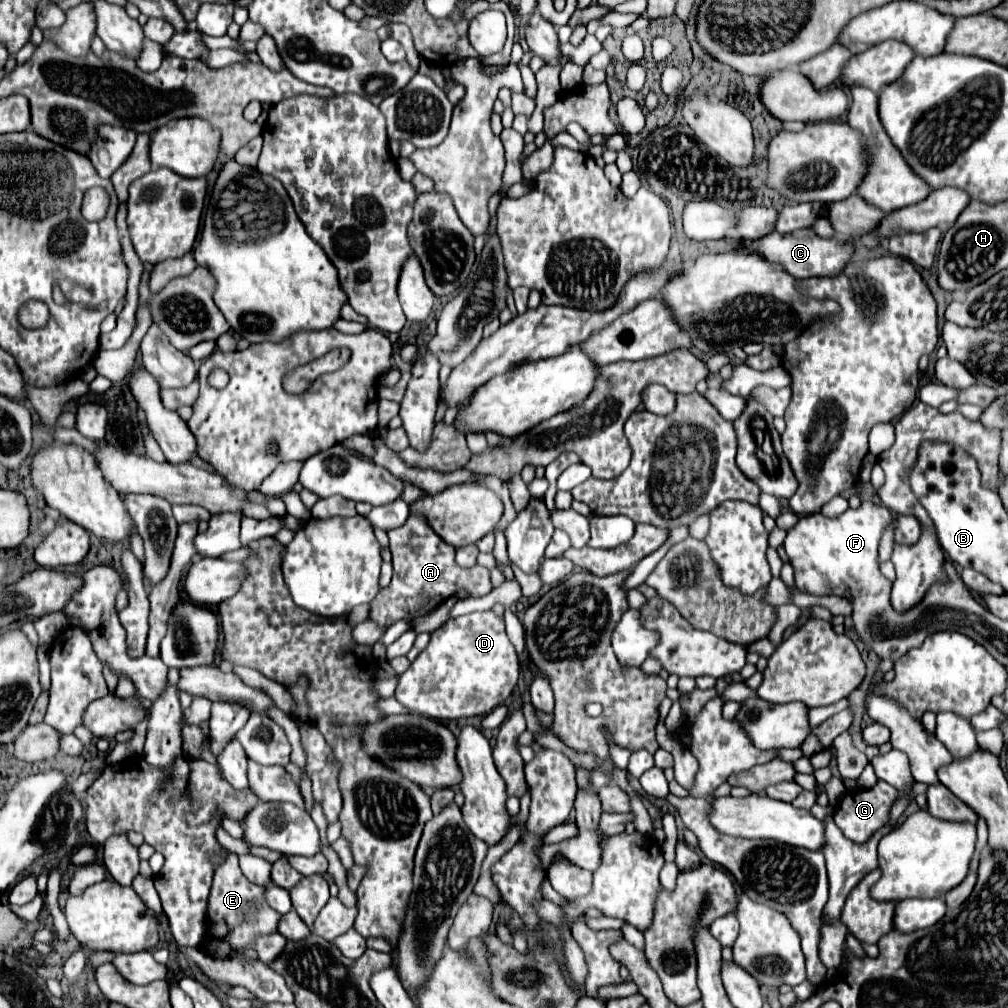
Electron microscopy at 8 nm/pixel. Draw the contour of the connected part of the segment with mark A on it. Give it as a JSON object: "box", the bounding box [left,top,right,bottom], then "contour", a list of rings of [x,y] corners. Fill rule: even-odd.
{"box":[371,516,493,626],"contour":[[[411,516],[401,528],[389,530],[389,548],[393,554],[393,580],[387,588],[383,588],[371,602],[371,616],[377,624],[381,626],[391,626],[397,620],[413,620],[419,616],[429,614],[433,608],[437,608],[437,604],[441,604],[443,600],[447,600],[449,596],[453,596],[455,592],[459,592],[461,588],[469,592],[469,596],[485,596],[493,590],[491,578],[489,578],[489,568],[485,566],[471,566],[471,568],[461,568],[455,562],[455,548],[445,544],[431,528],[429,524],[425,524],[423,516]]]}

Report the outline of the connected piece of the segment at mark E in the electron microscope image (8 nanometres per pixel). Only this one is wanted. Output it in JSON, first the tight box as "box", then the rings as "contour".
{"box":[199,854,281,960],"contour":[[[229,854],[225,864],[221,864],[213,876],[213,886],[205,912],[207,932],[205,932],[205,940],[199,946],[201,952],[221,960],[233,960],[237,956],[257,960],[257,952],[253,952],[249,944],[253,944],[253,940],[259,936],[277,932],[277,922],[281,918],[281,914],[267,904],[265,890],[267,890],[265,886],[257,886],[249,882],[239,868],[237,854]]]}

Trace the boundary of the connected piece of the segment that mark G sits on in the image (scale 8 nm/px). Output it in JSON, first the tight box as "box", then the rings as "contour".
{"box":[835,780,899,844],"contour":[[[885,780],[869,790],[849,790],[835,806],[835,824],[855,844],[865,844],[889,822],[889,810],[899,792]]]}

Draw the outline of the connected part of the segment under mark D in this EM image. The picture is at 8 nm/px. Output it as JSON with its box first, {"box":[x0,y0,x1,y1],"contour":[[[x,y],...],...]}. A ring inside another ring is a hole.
{"box":[395,610,519,720],"contour":[[[491,610],[471,612],[449,620],[445,628],[431,634],[429,646],[399,678],[395,698],[403,706],[435,720],[489,714],[513,694],[519,672],[519,656],[505,634],[503,620]]]}

